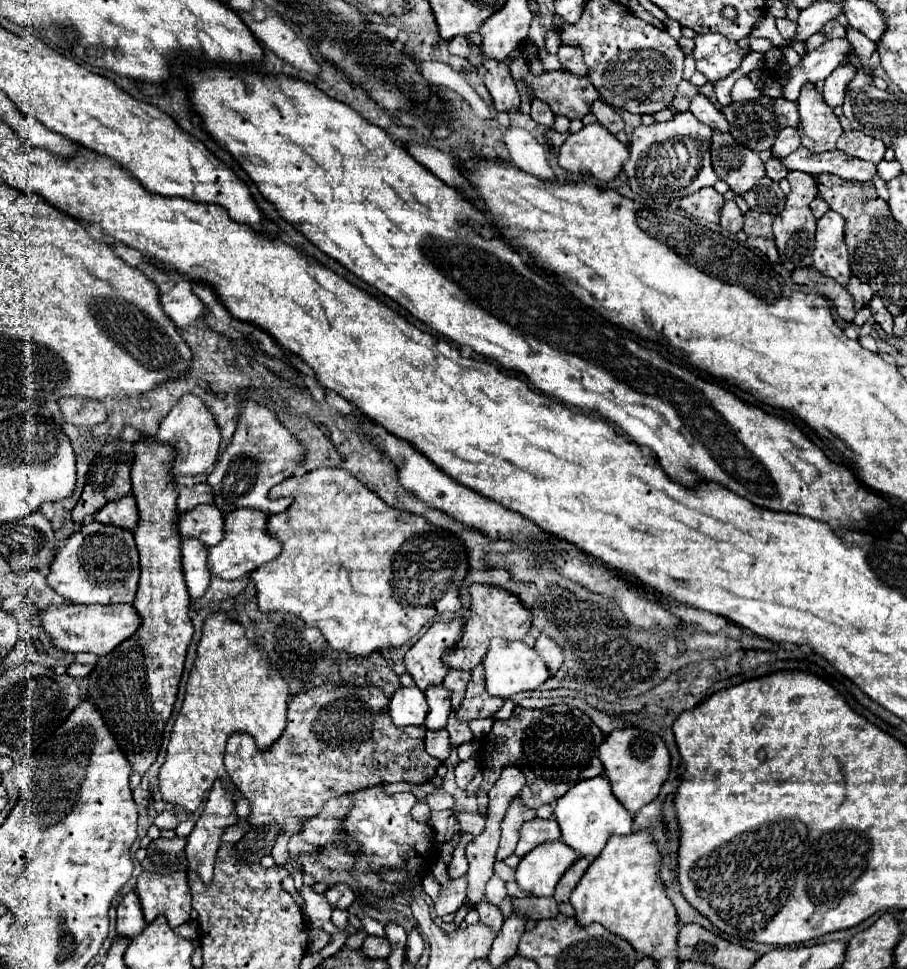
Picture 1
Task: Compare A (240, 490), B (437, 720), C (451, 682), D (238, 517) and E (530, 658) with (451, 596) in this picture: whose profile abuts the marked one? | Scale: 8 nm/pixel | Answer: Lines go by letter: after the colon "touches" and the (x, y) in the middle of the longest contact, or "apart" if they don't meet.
A: touches (280, 497)
B: apart
C: apart
D: touches (276, 540)
E: apart

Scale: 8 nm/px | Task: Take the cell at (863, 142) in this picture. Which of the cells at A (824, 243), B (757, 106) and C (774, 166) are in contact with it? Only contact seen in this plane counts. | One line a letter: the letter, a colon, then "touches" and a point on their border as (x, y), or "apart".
A: apart
B: apart
C: apart

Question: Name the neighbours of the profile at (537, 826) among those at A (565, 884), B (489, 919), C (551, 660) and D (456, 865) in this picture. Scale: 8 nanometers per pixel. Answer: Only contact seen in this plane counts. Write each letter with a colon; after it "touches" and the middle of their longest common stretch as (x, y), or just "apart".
A: apart
B: apart
C: apart
D: apart

